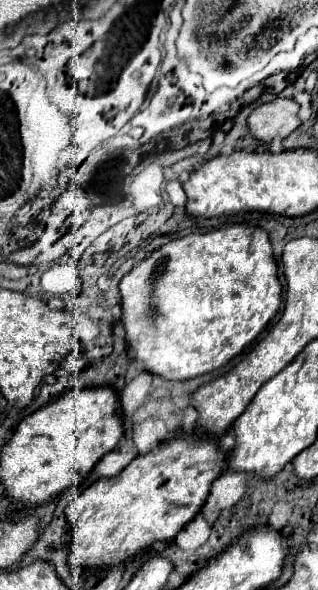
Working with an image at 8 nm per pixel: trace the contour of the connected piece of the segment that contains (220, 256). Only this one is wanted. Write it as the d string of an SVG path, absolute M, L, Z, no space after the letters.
M239 223L226 225L216 229L216 231L190 233L186 237L174 239L174 241L162 245L150 257L146 257L138 265L134 265L134 269L130 273L124 275L124 279L120 281L120 295L122 295L122 323L124 323L124 329L126 329L126 339L134 349L134 359L140 361L142 369L146 369L146 371L150 371L150 373L154 373L162 379L184 381L184 379L192 379L192 377L210 373L210 371L226 365L246 345L250 345L260 335L260 331L268 325L268 321L276 315L280 301L282 301L282 285L278 281L278 267L276 267L276 261L274 261L274 253L272 253L268 233L262 227L252 227L252 225Z

